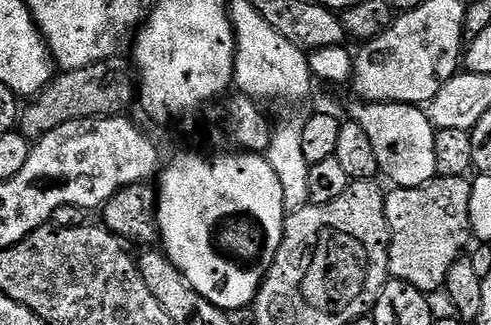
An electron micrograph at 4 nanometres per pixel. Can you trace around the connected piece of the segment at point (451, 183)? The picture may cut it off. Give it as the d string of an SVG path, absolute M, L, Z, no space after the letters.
M439 178L416 188L391 189L386 194L386 219L390 229L390 251L388 264L390 278L399 278L412 288L422 291L423 294L433 295L433 290L441 291L446 285L448 268L452 268L459 258L463 257L466 245L471 245L470 221L468 220L468 196L470 182L466 178Z

